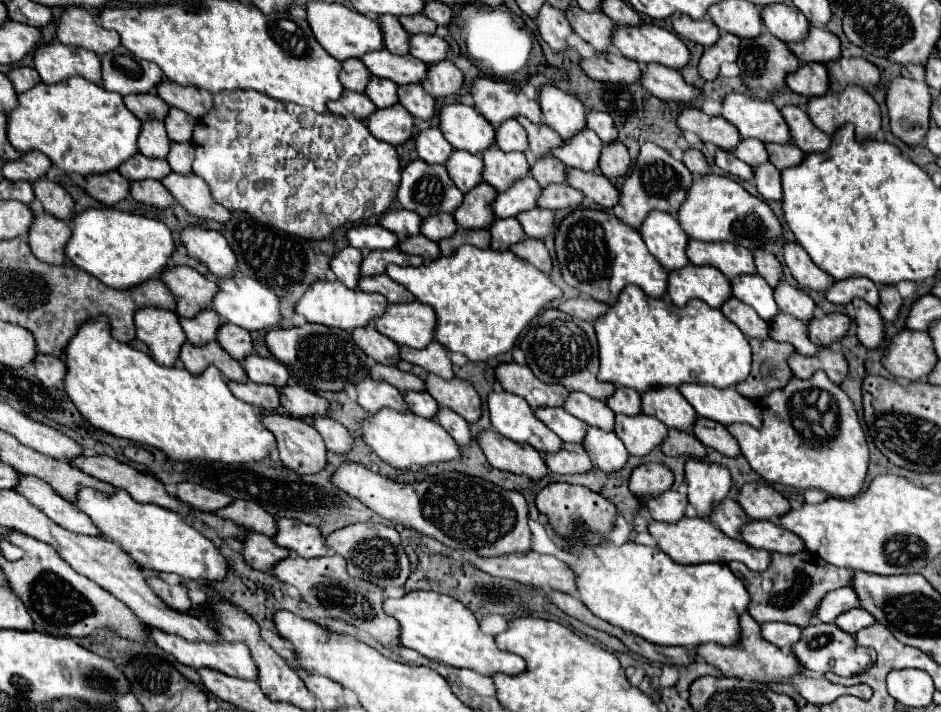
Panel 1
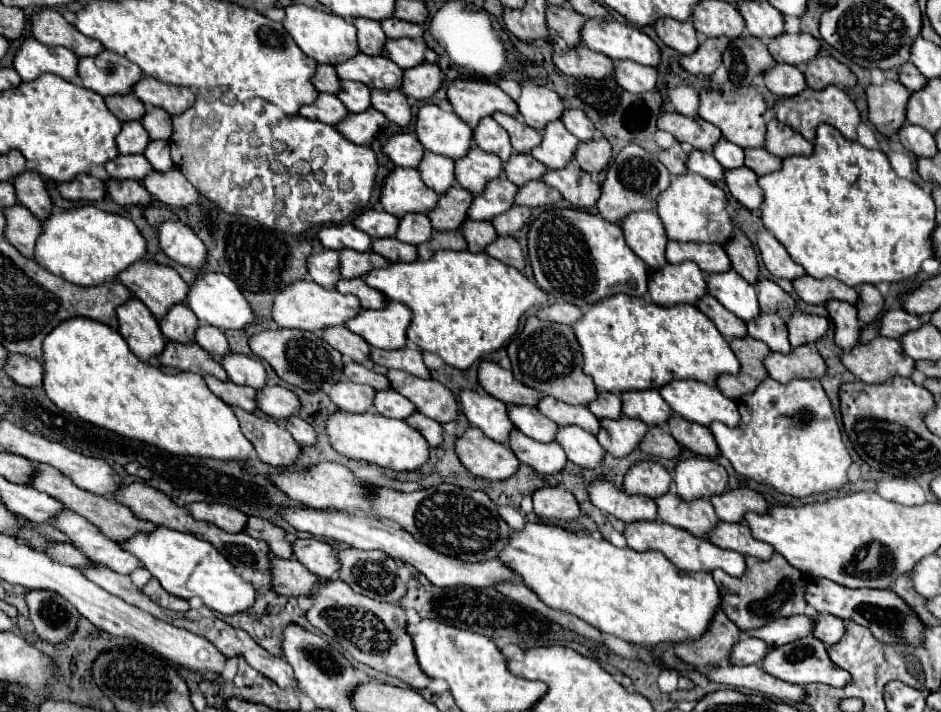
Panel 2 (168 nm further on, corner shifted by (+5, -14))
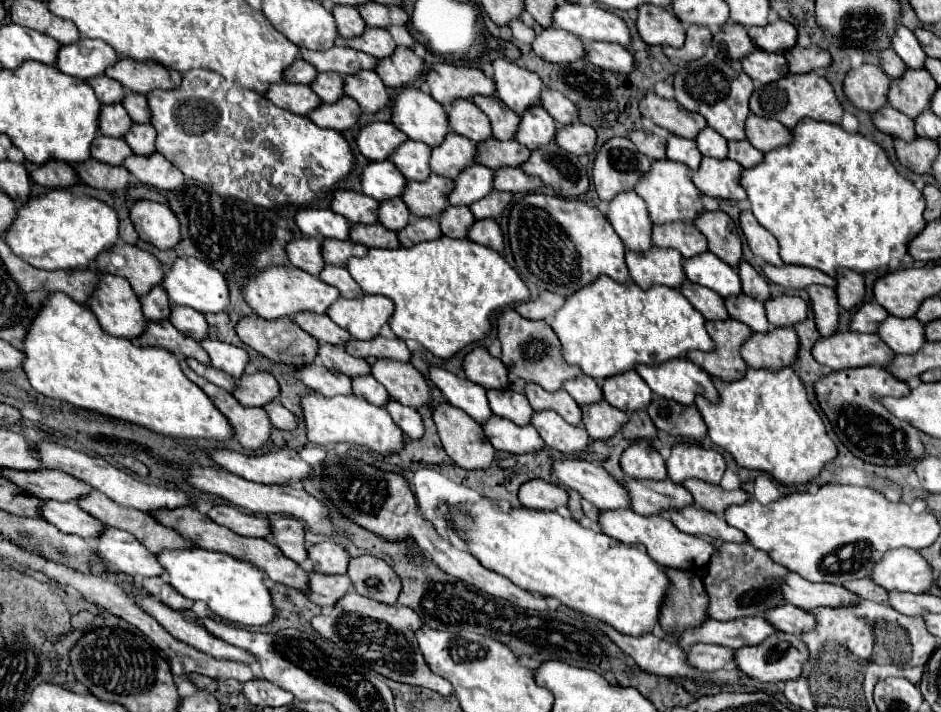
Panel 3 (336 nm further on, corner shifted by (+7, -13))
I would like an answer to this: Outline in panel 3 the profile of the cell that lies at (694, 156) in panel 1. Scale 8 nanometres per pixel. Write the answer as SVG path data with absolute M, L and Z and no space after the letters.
M644 131L632 133L630 139L632 139L632 143L638 147L638 151L644 153L650 161L666 159L666 139L648 135L648 133L644 133Z

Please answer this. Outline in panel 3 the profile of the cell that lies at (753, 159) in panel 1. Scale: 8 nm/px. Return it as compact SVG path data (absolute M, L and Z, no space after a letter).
M706 127L704 131L698 133L696 145L704 157L714 157L714 159L728 159L728 141L716 133L714 129Z

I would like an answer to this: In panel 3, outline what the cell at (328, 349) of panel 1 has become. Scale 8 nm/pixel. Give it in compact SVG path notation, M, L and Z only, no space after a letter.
M280 317L276 321L266 321L266 319L242 319L236 325L236 333L242 339L244 345L256 349L258 353L262 353L264 357L268 357L270 361L276 363L284 363L290 365L294 369L298 369L300 365L310 365L312 361L316 361L316 351L318 351L318 341L314 337L310 337L306 331L302 331L294 321L290 321L288 317Z

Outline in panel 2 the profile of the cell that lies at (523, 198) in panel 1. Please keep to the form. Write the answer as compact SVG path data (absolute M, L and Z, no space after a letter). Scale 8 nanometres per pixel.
M500 176L490 180L486 188L472 198L468 218L490 220L494 218L494 214L506 212L514 204L514 194L516 194L516 186L508 178Z

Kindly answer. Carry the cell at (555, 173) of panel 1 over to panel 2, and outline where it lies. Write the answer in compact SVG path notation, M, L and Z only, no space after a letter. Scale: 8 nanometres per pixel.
M514 152L512 158L508 158L508 162L504 164L504 176L510 182L514 182L516 186L520 186L528 180L540 180L544 172L546 172L546 168L542 166L542 162L538 162L530 154L516 154Z

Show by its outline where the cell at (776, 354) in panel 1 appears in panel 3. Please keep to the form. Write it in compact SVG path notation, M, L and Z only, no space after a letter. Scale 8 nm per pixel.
M734 319L706 321L706 329L712 341L716 343L716 351L714 353L690 351L686 357L724 383L742 379L748 365L740 357L740 347L748 337L752 337L752 329Z

